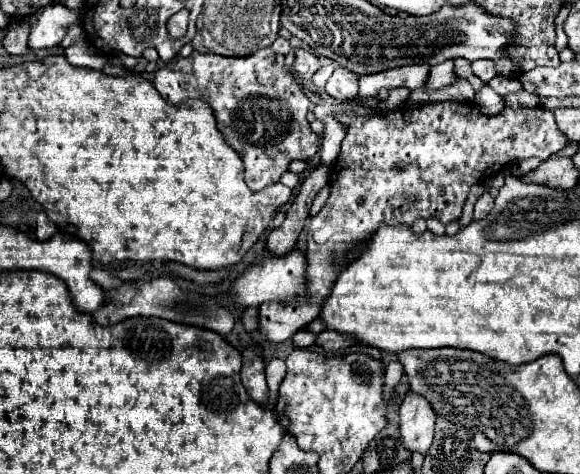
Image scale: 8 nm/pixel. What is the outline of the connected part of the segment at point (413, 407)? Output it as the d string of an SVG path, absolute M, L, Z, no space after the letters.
M409 389L399 407L399 427L405 447L409 451L419 451L425 455L433 441L433 425L435 425L433 407L429 407L423 395L413 393Z

